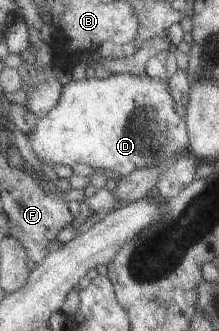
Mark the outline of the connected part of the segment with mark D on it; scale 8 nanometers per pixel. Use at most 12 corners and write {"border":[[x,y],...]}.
{"border":[[167,79],[71,81],[27,134],[42,165],[128,177],[189,152]]}

